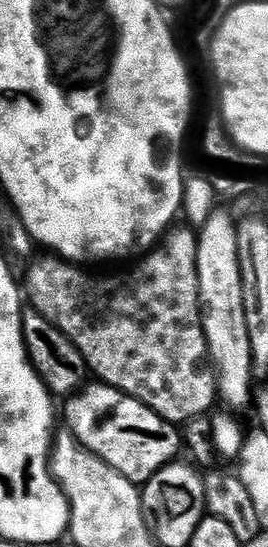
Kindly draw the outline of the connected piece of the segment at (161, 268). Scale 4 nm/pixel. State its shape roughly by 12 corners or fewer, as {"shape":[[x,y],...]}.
{"shape":[[193,229],[127,274],[56,256],[29,305],[99,383],[211,413]]}

